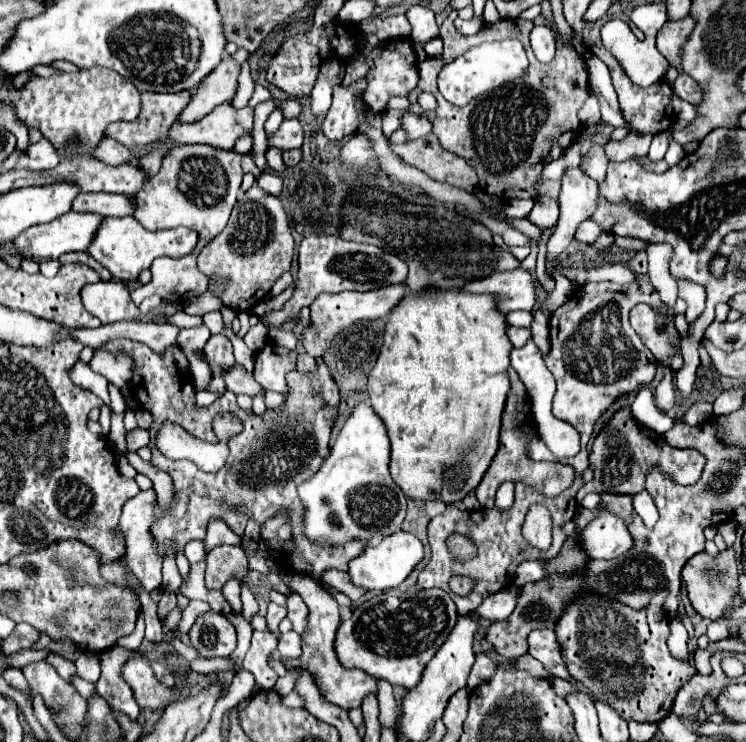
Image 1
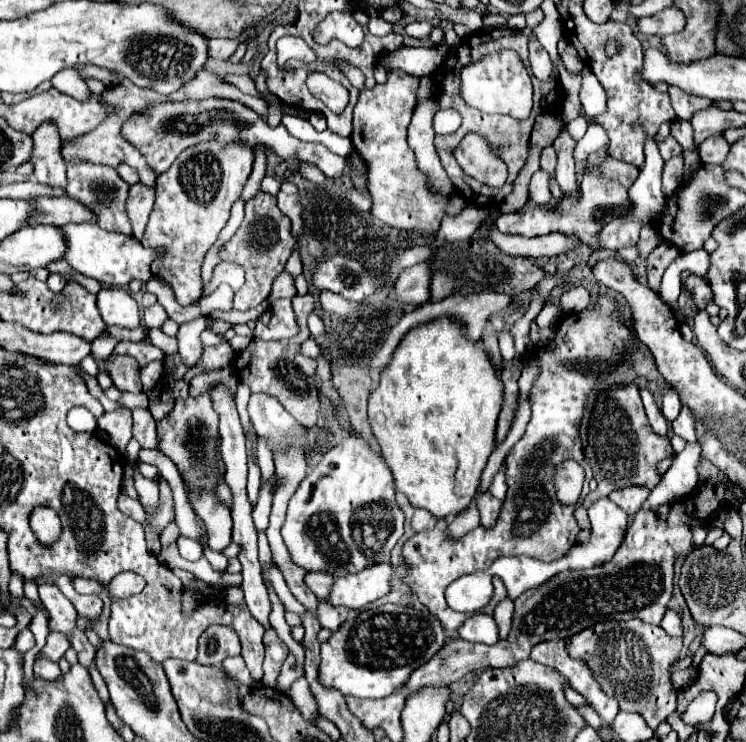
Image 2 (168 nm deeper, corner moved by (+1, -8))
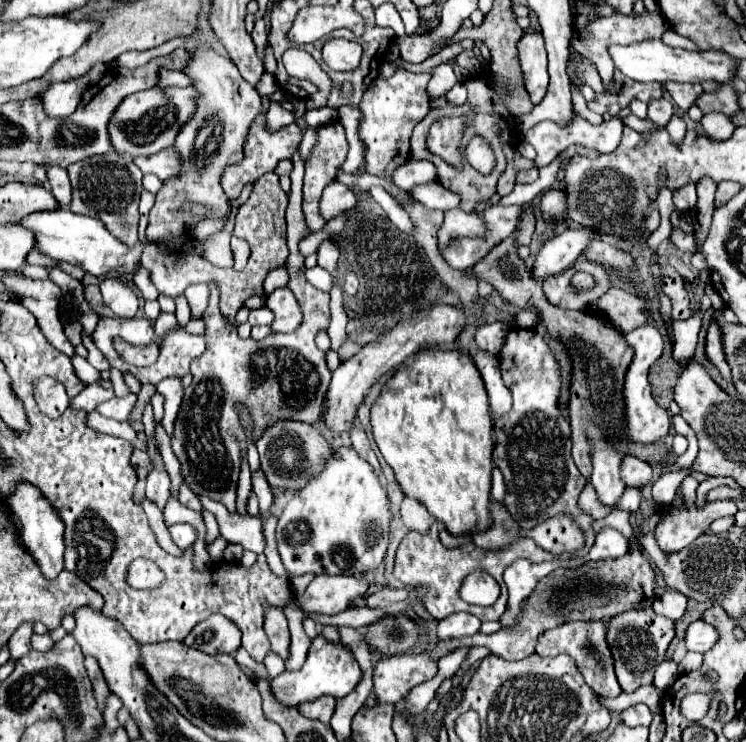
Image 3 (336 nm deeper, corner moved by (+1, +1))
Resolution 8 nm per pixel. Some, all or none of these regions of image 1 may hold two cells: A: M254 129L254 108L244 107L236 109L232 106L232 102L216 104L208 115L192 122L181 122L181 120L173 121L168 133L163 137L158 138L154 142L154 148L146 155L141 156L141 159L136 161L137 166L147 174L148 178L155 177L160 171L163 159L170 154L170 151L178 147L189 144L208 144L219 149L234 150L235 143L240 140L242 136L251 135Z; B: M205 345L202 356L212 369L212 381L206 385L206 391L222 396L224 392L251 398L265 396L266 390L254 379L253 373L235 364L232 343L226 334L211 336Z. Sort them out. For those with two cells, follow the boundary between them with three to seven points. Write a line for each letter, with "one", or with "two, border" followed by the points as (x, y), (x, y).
A: one
B: two, border (234, 363), (223, 375), (227, 391)

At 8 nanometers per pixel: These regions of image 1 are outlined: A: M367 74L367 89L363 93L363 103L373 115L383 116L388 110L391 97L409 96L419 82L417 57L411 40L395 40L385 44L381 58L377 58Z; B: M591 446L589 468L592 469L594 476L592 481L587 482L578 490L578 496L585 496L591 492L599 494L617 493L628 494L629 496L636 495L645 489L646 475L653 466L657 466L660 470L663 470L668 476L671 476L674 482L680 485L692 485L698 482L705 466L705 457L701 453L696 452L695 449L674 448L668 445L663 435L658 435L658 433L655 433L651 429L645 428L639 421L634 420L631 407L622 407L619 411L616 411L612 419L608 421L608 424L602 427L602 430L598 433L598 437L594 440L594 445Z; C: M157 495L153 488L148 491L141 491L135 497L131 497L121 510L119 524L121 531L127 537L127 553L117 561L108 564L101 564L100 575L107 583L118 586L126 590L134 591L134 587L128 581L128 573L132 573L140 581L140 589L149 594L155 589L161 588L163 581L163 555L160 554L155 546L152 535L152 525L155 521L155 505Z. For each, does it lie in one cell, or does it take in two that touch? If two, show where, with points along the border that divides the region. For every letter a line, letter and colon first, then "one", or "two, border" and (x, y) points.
A: one
B: one
C: one

